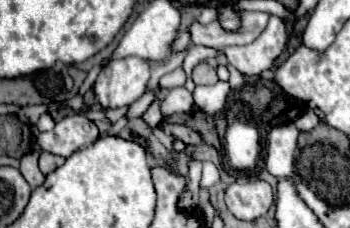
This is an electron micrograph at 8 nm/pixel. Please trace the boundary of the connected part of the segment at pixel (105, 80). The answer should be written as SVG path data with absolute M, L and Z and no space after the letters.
M137 56L111 60L97 76L93 90L107 108L123 108L143 96L149 82L149 64Z

